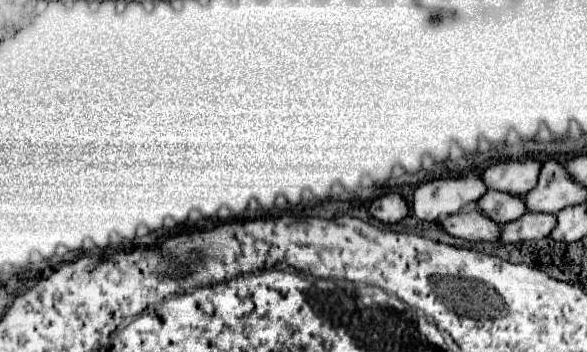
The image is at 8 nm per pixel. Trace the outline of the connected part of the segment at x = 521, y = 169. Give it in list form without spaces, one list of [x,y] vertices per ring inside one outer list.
[[[526,160],[524,164],[500,162],[490,166],[482,174],[482,180],[488,190],[498,190],[498,192],[506,192],[522,198],[536,186],[540,168],[542,164],[536,160]]]

